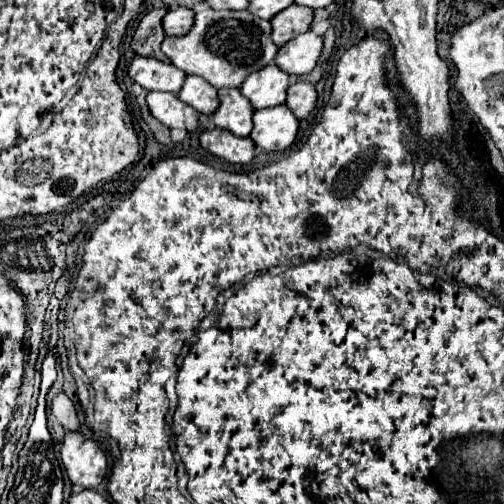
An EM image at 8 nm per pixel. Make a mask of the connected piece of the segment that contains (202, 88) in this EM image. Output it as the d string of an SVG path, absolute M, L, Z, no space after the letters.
M185 76L183 88L177 92L177 98L205 116L213 114L217 108L217 90L197 76Z

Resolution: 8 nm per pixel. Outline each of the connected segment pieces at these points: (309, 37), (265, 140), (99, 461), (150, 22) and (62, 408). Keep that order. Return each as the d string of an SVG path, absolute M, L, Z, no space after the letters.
M305 32L279 48L275 56L275 64L291 78L297 78L315 68L321 48L323 48L321 36L315 36L313 32Z
M275 106L275 108L257 110L253 114L253 130L249 138L255 142L257 148L265 152L277 152L293 144L297 130L299 130L299 122L289 112L289 108Z
M67 432L61 446L61 460L73 486L97 488L105 478L107 458L101 448L81 432Z
M153 10L147 16L143 16L131 40L131 48L135 50L135 54L169 62L169 58L161 52L161 40L165 38L165 32L161 28L161 18L165 16L165 12L167 10Z
M63 392L51 398L51 412L65 430L79 430L79 418L77 418L75 404Z

